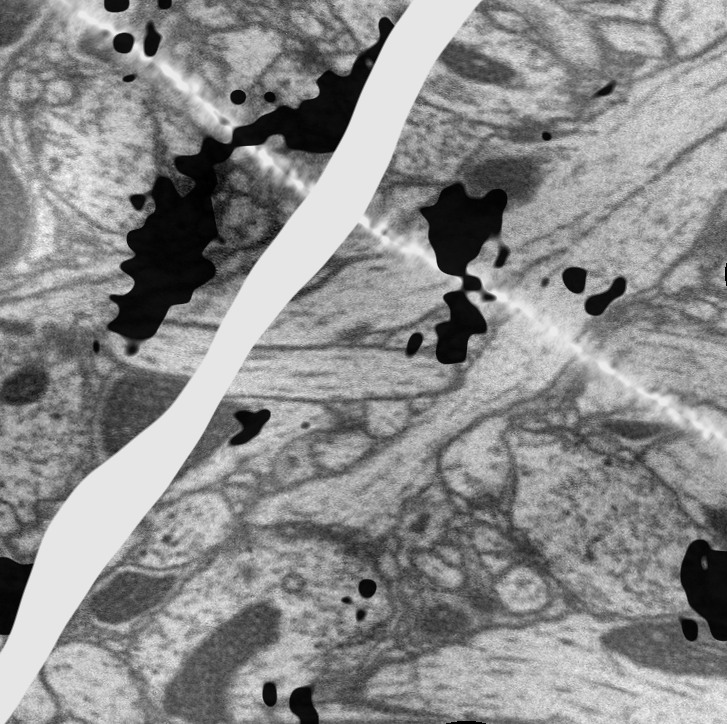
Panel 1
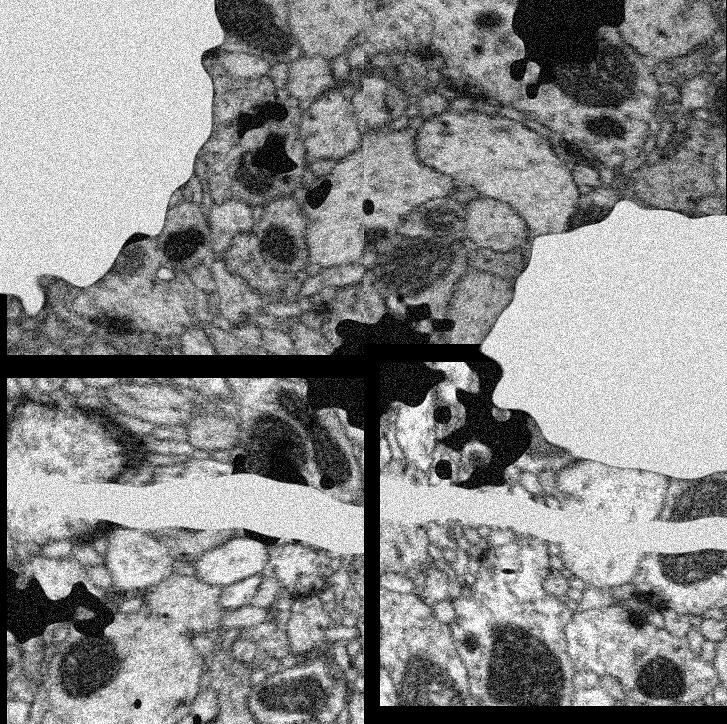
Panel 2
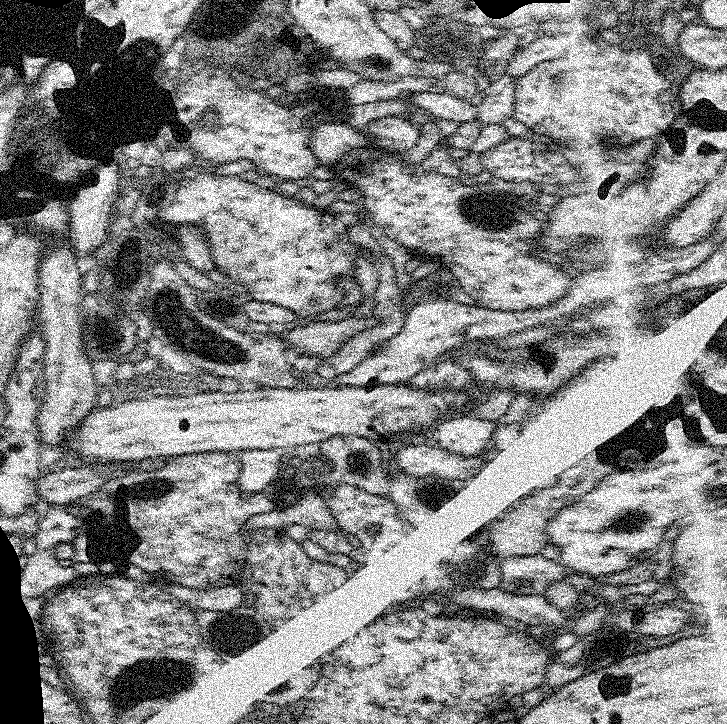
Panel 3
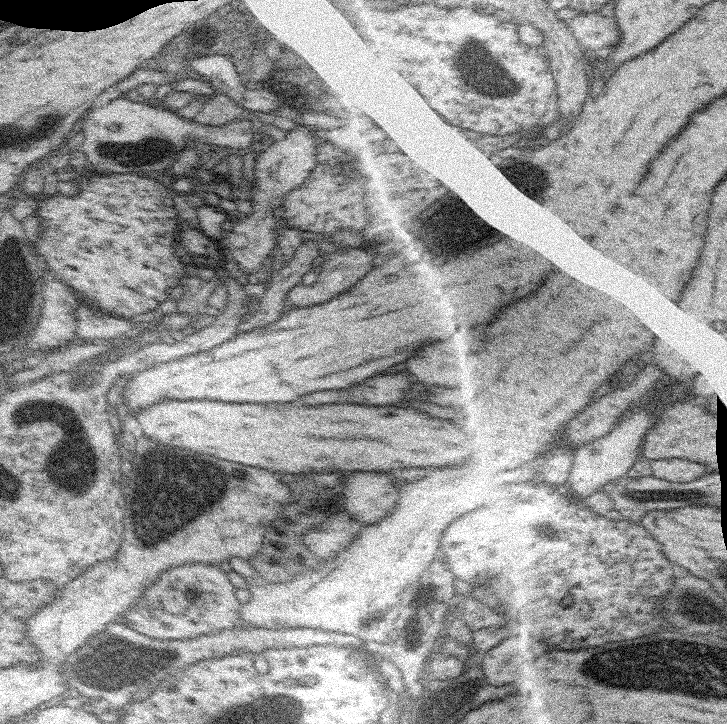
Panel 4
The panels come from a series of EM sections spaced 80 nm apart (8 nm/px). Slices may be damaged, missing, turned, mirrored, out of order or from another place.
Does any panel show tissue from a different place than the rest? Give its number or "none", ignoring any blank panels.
2

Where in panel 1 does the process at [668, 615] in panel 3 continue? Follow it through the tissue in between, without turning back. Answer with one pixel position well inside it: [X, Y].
[522, 588]

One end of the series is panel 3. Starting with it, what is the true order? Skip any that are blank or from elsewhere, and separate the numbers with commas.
3, 1, 4

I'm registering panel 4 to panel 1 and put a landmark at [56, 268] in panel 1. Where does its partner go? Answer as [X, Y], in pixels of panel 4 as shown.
[67, 342]

